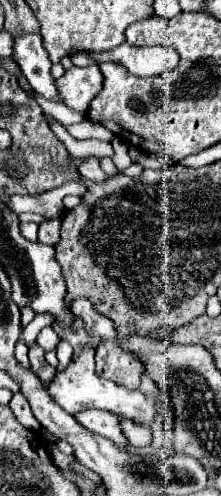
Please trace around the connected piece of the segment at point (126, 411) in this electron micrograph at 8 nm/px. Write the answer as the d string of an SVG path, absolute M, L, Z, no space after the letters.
M87 347L79 355L79 359L71 361L71 365L63 373L59 373L59 377L55 377L55 381L49 387L51 399L71 415L75 415L83 409L105 409L119 417L129 417L143 425L151 425L151 421L155 417L153 401L149 397L145 397L141 391L129 391L121 385L115 385L113 381L107 381L107 379L101 379L99 375L95 375L93 355L95 355L95 351L91 347Z

